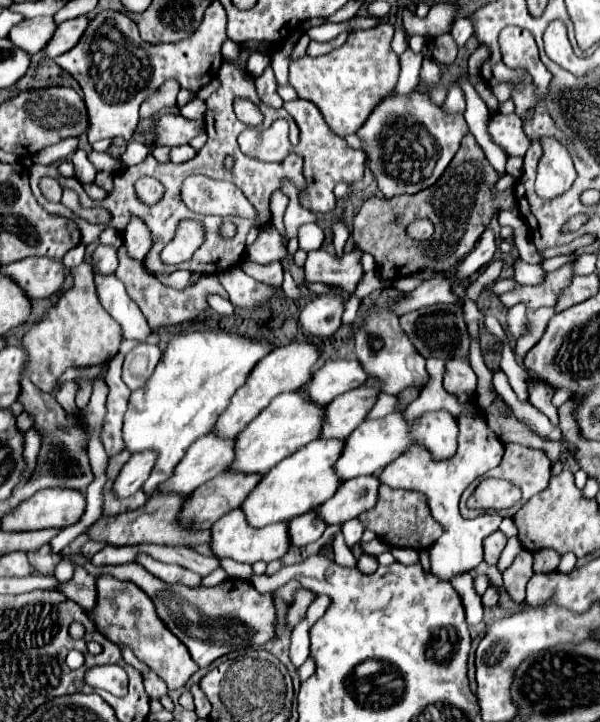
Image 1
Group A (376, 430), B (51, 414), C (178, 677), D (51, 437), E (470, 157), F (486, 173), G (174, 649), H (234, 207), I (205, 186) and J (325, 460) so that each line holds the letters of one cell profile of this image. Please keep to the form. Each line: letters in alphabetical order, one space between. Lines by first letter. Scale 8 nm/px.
A
B D
C G
E F
H I
J

